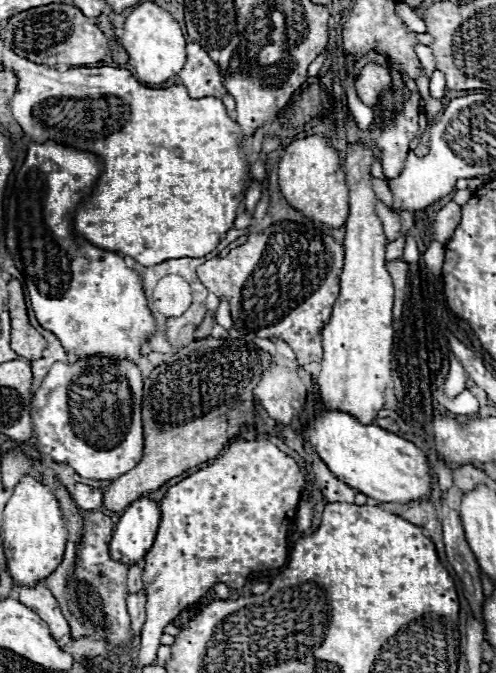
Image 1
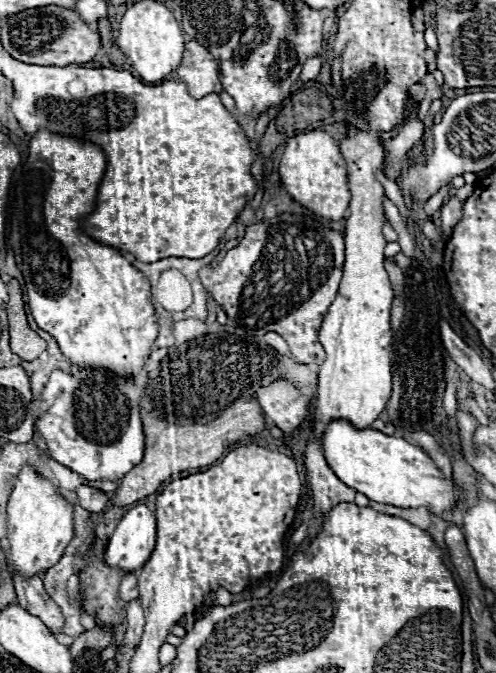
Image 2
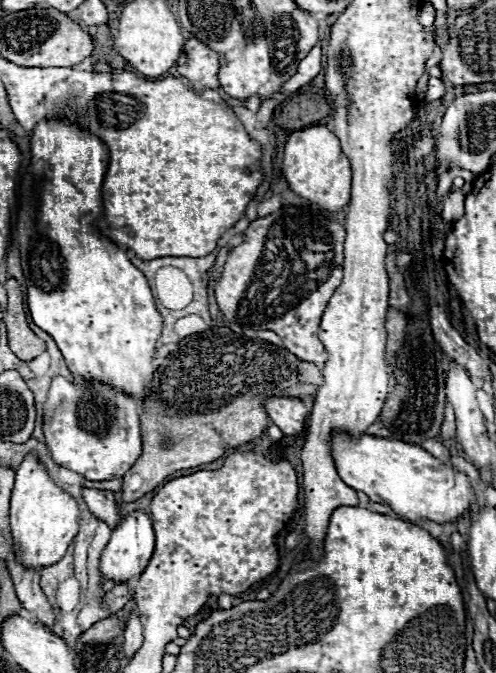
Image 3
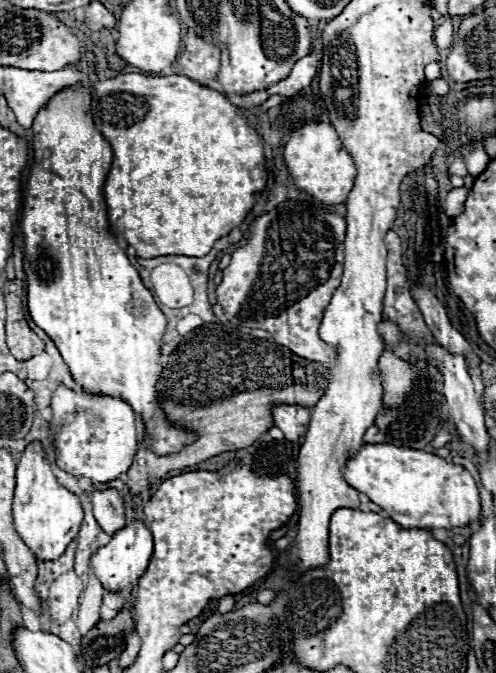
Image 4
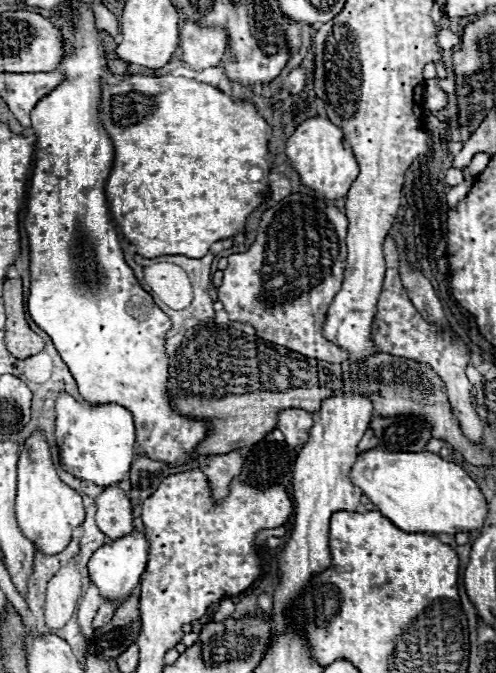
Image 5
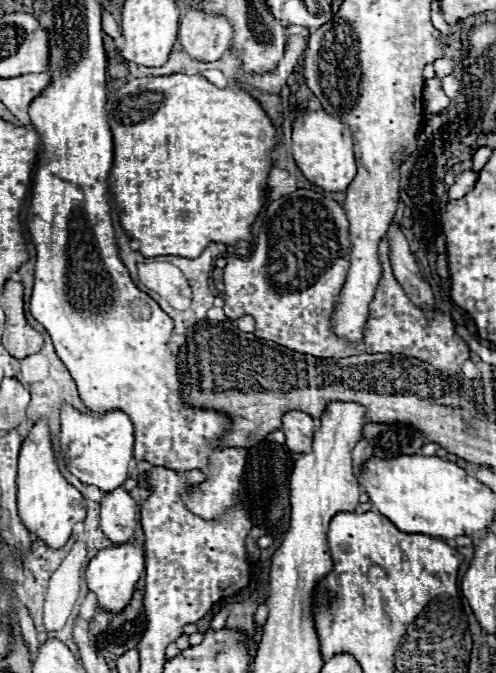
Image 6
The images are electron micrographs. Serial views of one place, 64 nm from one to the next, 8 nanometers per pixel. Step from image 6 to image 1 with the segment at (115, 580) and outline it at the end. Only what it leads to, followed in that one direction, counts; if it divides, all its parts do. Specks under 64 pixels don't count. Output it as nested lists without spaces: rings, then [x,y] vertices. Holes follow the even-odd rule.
[[[148,496],[132,502],[120,516],[110,540],[110,556],[116,562],[134,566],[150,552],[160,522],[158,502]]]

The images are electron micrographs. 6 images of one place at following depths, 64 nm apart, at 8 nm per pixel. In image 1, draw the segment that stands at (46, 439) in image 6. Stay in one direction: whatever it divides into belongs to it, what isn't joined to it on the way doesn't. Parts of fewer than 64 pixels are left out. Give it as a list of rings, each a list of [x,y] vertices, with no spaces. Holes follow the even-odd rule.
[[[22,476],[4,510],[4,550],[14,582],[32,586],[36,580],[44,580],[44,576],[52,574],[64,556],[66,542],[66,516],[60,510],[52,488],[32,476]]]

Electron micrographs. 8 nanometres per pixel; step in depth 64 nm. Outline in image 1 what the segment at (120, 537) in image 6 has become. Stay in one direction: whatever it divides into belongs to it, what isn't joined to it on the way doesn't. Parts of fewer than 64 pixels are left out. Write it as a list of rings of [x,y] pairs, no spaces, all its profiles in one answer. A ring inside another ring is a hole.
[[[76,484],[74,488],[74,500],[80,506],[80,510],[100,510],[102,508],[102,490],[86,486],[86,484]]]

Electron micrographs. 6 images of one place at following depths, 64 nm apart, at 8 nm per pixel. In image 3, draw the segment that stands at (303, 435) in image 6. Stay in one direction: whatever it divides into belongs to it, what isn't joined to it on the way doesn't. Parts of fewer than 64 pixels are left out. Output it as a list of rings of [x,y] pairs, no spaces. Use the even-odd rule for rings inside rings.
[[[268,396],[264,400],[264,408],[272,422],[286,436],[298,436],[304,430],[304,424],[308,420],[308,406],[304,404],[304,400]]]

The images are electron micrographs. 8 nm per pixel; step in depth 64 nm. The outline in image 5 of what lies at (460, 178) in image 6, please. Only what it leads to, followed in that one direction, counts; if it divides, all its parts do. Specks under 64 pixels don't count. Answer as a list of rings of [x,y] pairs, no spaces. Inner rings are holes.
[[[470,178],[470,180],[462,180],[458,186],[452,186],[450,188],[450,192],[446,194],[446,198],[448,198],[448,206],[456,206],[460,200],[464,200],[464,196],[472,190],[472,184],[474,182],[474,178]]]

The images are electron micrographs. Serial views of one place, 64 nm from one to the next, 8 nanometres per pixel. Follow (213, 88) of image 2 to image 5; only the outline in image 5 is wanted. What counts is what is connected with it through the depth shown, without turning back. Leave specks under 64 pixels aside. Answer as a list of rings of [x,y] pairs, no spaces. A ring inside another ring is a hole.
[[[184,20],[180,28],[180,46],[184,50],[184,62],[196,72],[202,72],[222,62],[228,46],[228,32],[220,26],[210,28],[194,20]]]

